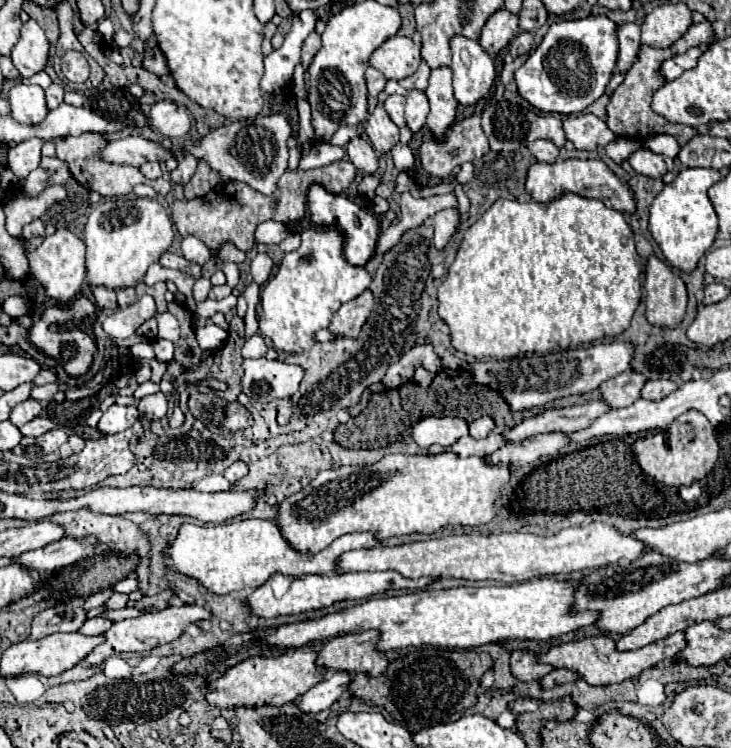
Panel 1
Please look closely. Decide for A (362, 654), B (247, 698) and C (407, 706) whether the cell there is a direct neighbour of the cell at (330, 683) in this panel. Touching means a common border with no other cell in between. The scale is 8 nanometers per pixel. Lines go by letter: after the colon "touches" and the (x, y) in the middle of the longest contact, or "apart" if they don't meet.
A: touches (340, 670)
B: touches (311, 687)
C: touches (349, 684)

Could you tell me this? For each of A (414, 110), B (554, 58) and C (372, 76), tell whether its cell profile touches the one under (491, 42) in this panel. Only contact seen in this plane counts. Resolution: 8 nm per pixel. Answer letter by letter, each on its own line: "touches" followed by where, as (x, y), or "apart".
A: apart
B: apart
C: apart

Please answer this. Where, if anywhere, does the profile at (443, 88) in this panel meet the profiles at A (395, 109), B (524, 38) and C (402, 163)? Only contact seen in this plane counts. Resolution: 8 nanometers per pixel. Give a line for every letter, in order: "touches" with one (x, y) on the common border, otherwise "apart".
A: apart
B: apart
C: apart

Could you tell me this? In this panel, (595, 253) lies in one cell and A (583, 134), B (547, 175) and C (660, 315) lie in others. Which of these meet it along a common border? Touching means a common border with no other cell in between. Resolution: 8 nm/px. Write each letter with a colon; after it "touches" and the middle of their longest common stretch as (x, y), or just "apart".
A: apart
B: touches (581, 196)
C: touches (642, 282)

